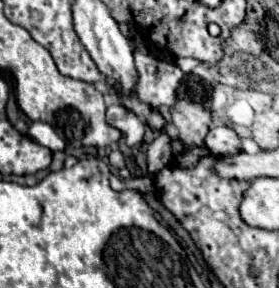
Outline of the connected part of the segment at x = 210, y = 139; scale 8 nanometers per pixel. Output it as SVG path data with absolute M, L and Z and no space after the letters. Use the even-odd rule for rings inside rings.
M211 125L205 145L213 155L233 155L239 153L239 137L233 129L225 125Z

